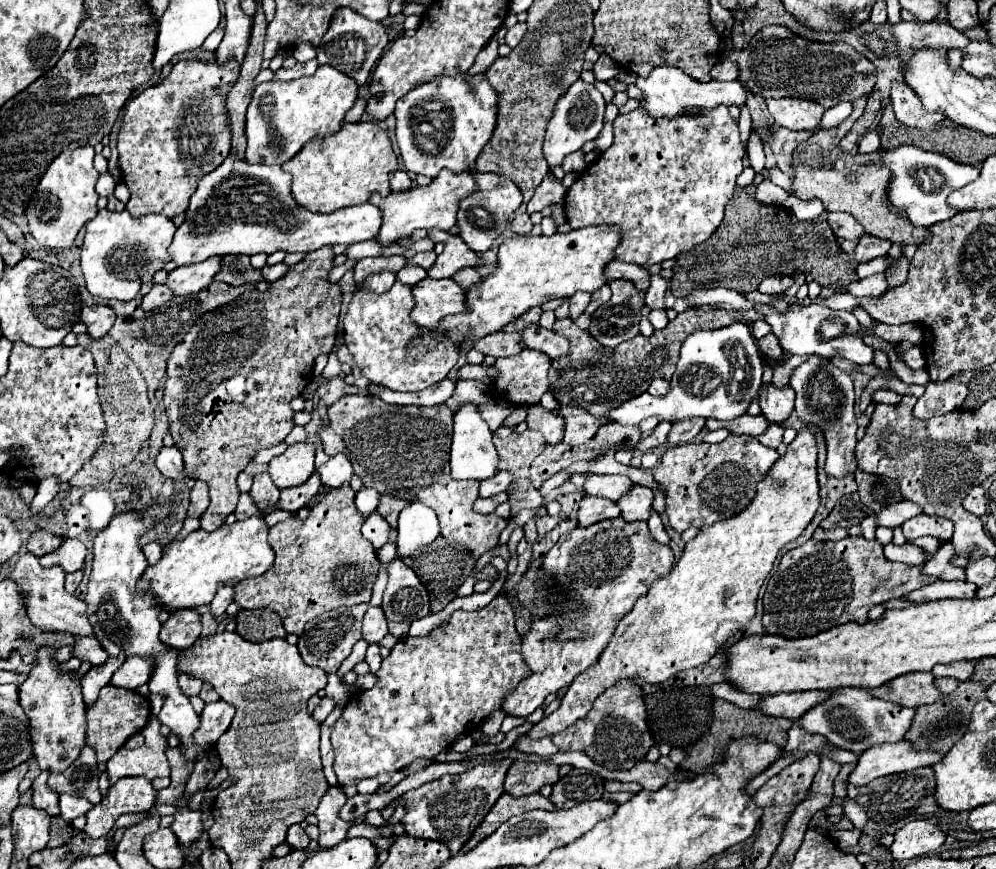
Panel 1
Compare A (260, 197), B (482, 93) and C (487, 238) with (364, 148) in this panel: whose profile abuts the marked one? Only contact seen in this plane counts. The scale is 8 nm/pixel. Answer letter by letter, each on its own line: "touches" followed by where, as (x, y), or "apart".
A: touches (310, 210)
B: touches (399, 158)
C: apart

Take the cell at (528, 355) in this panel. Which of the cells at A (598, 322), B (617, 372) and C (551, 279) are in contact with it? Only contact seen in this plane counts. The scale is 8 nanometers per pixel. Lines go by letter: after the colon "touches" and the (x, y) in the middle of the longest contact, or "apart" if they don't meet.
A: apart
B: touches (548, 374)
C: apart

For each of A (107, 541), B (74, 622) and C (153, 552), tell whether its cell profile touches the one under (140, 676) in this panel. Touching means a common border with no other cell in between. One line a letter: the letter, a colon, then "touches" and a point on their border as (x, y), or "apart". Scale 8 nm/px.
A: touches (145, 659)
B: apart
C: apart

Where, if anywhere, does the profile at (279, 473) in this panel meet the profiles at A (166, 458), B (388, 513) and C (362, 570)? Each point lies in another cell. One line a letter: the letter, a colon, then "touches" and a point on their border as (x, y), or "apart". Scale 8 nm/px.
A: apart
B: apart
C: apart

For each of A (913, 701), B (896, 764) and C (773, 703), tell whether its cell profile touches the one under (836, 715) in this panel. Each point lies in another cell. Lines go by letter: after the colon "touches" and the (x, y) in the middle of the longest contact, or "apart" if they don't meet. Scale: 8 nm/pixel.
A: touches (890, 701)
B: touches (880, 744)
C: touches (814, 706)

